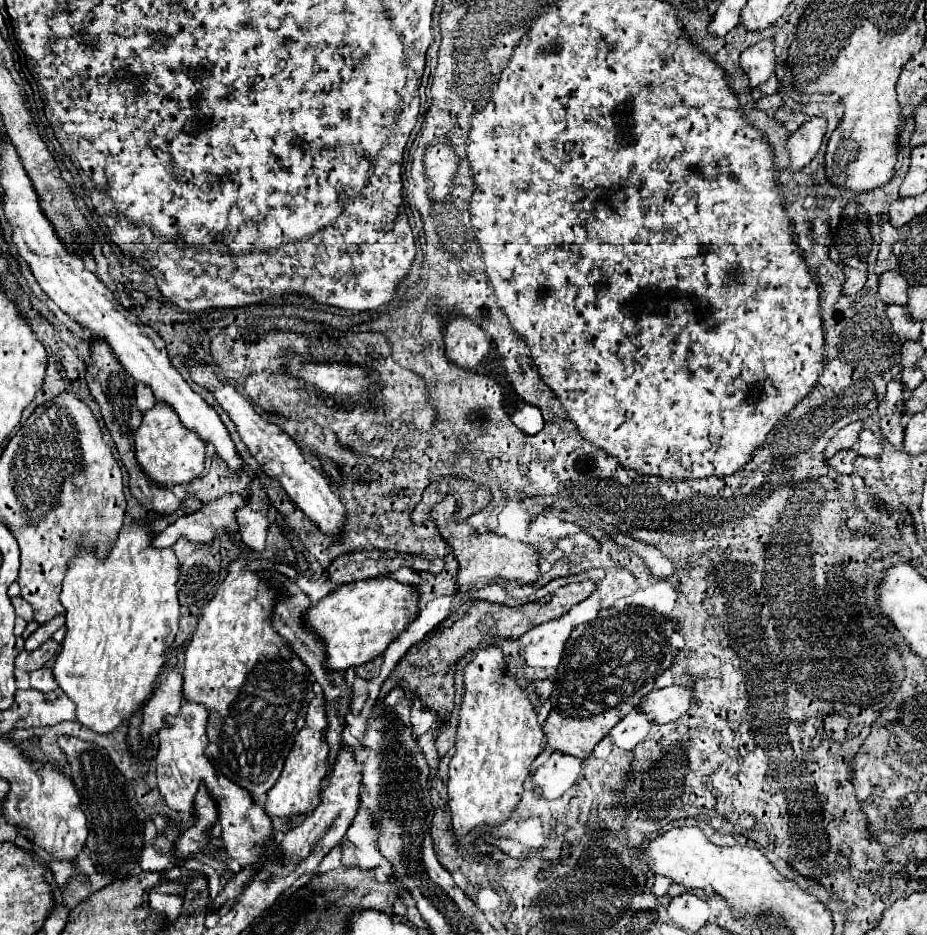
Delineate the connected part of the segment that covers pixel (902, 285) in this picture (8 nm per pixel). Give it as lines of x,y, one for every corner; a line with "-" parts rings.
888,271
880,275
880,285
878,285
878,297
886,305
906,305
908,303
908,281
902,277
900,271

